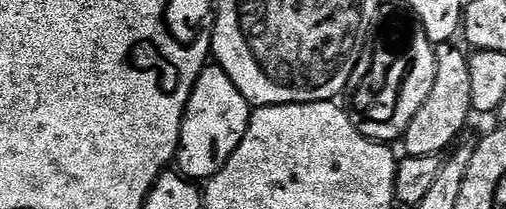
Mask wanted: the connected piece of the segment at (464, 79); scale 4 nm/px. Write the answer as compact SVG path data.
M453 41L436 44L435 85L431 85L431 93L427 93L427 101L423 101L423 109L419 109L419 113L415 113L415 117L411 120L411 125L407 125L403 136L405 155L427 157L448 152L462 138L461 130L468 125L469 115L474 114L471 105L469 55L461 52L457 45Z

